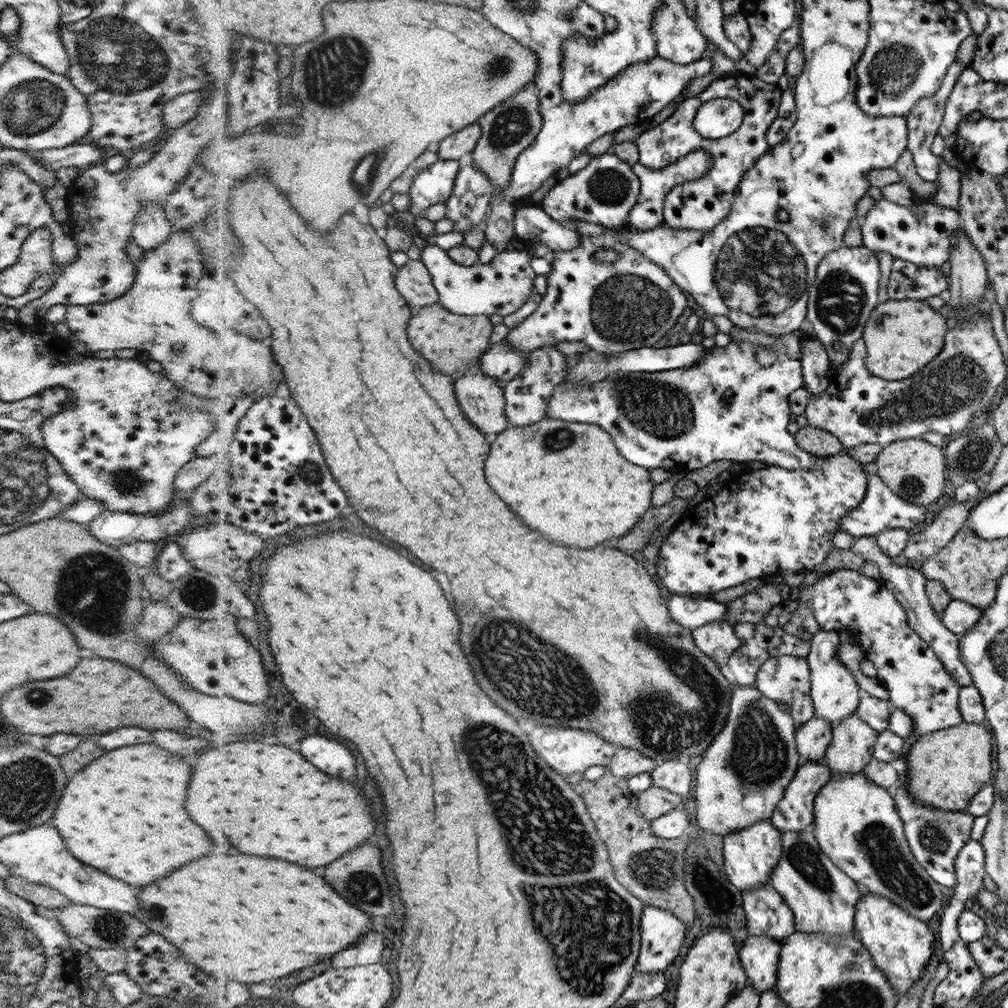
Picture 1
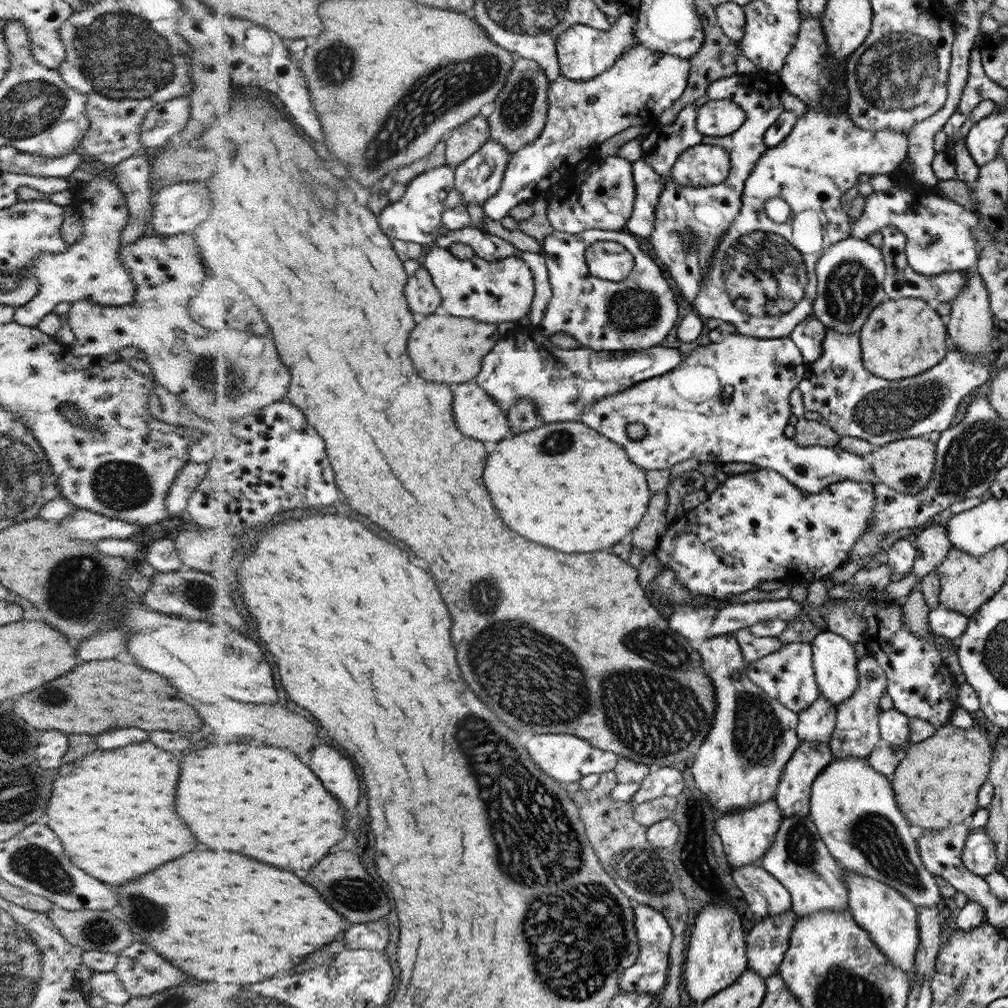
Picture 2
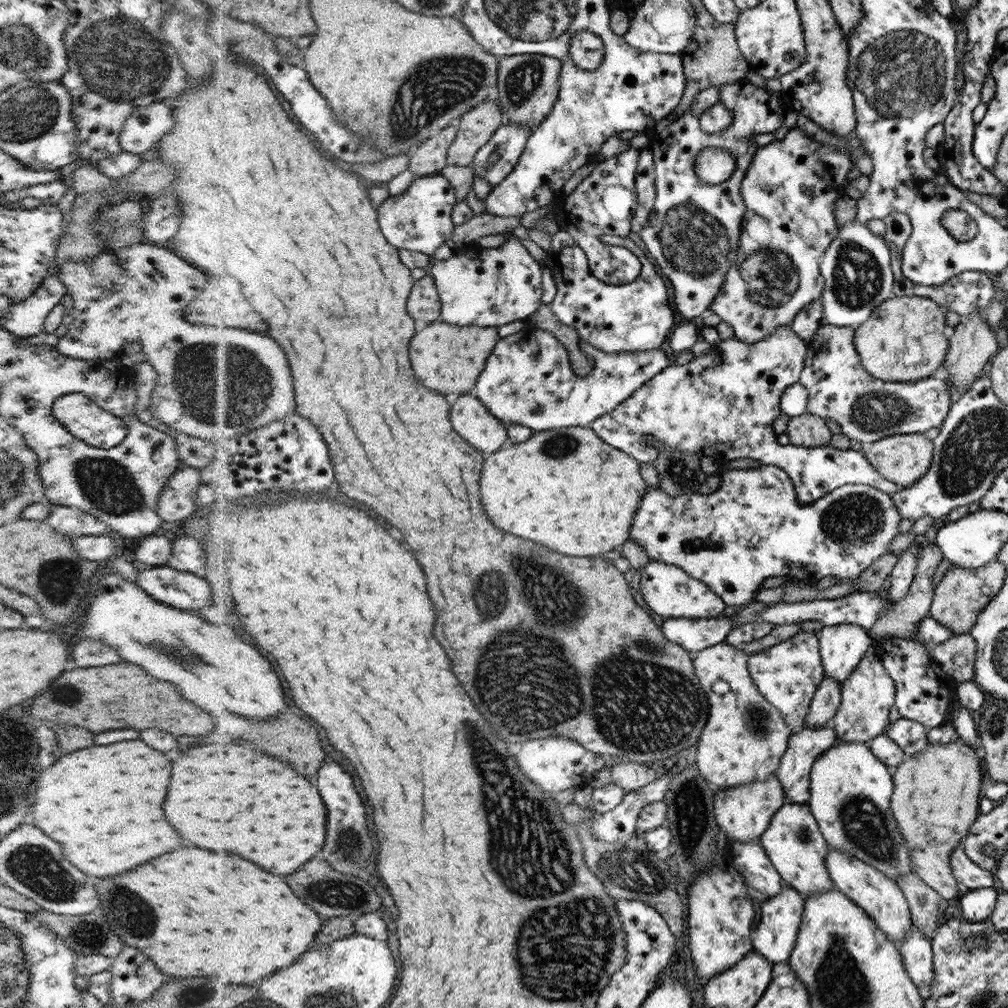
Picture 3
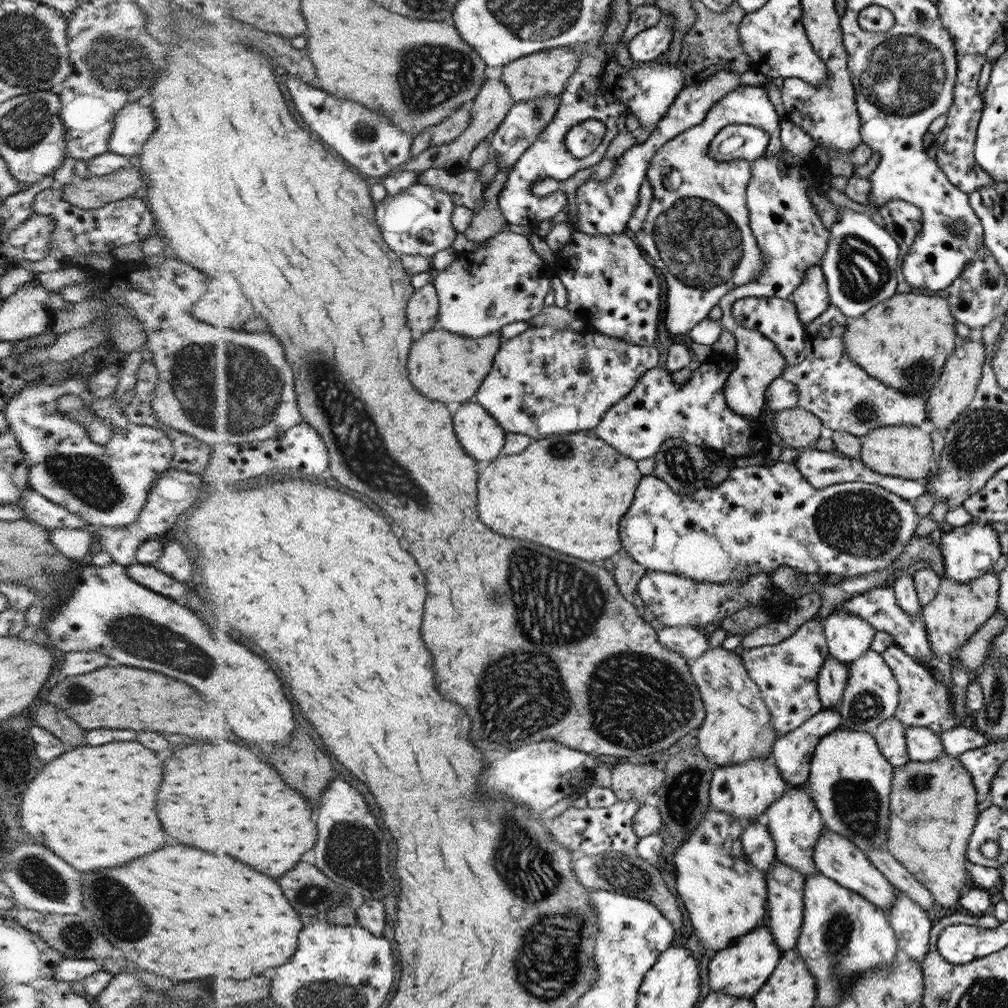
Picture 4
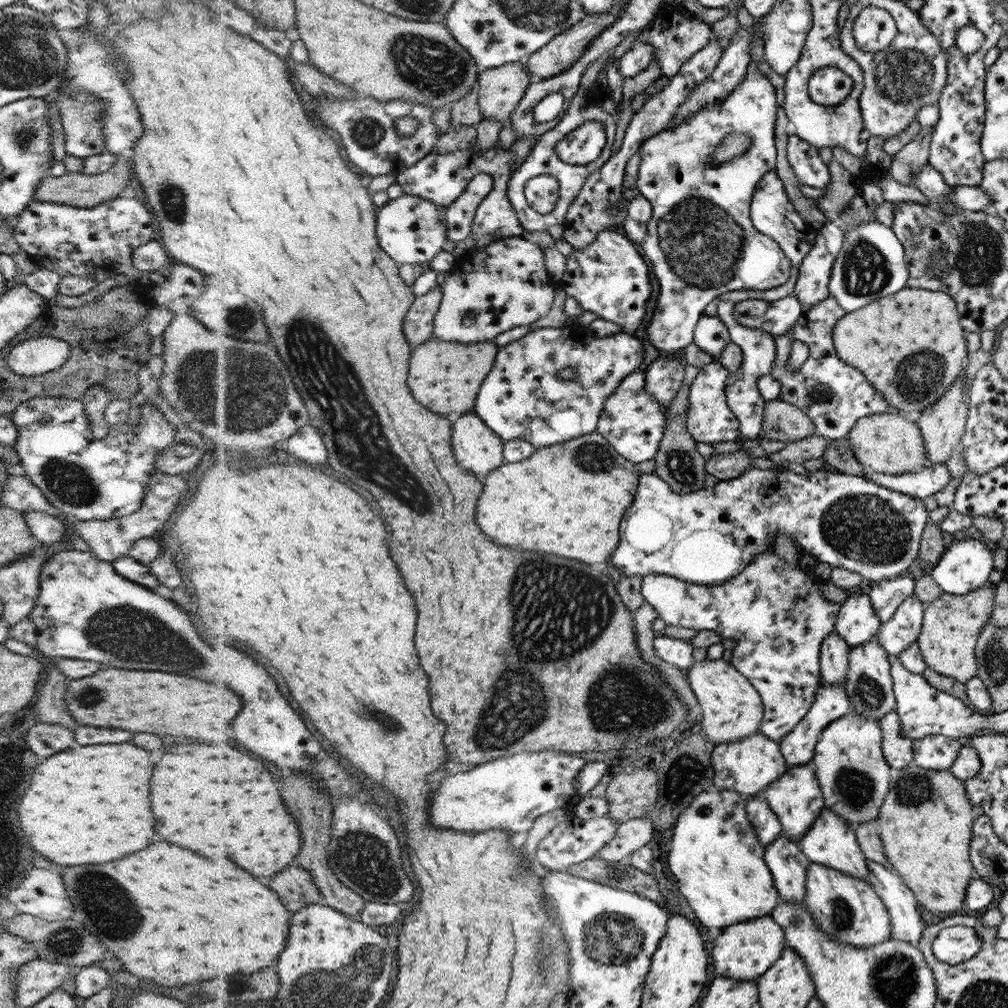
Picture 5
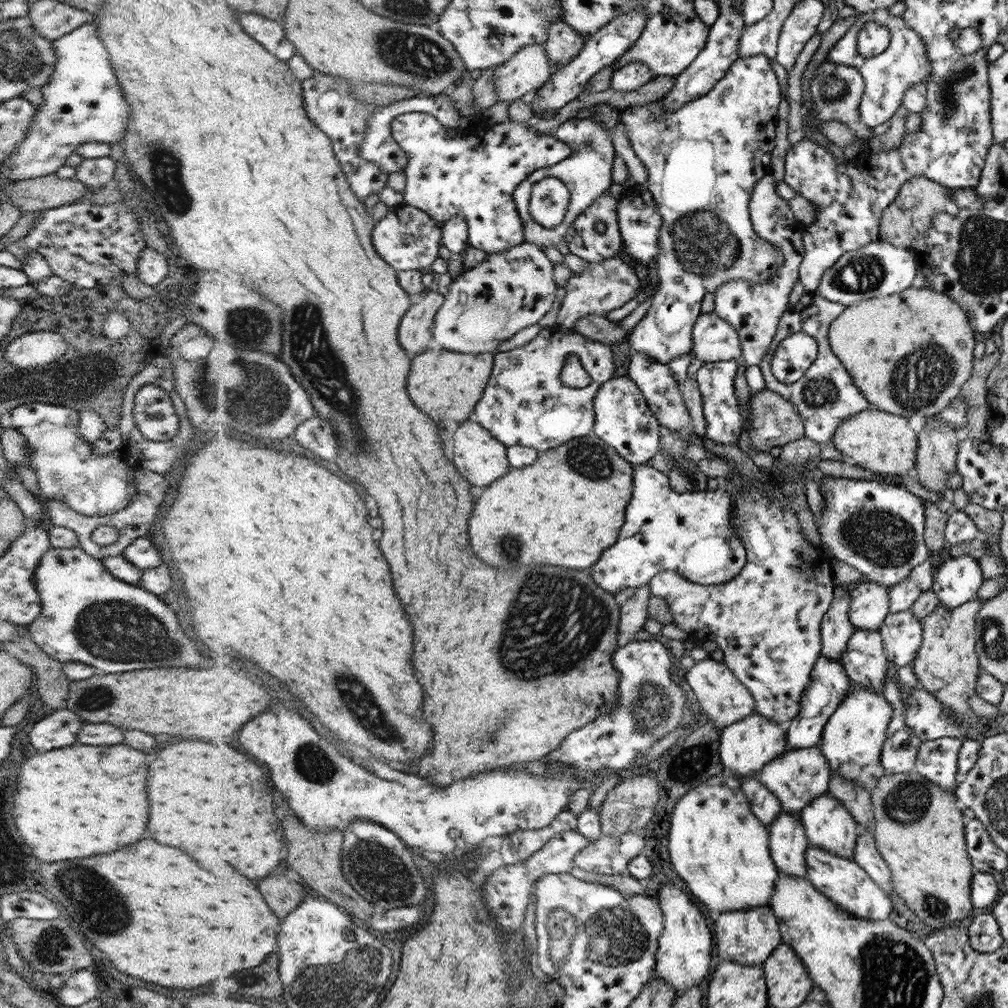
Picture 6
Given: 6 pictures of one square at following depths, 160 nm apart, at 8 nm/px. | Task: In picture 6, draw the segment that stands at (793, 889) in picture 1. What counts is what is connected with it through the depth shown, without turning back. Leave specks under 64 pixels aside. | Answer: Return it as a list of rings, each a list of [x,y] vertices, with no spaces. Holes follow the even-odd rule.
[[[819,746],[810,748],[787,749],[778,758],[766,764],[757,775],[780,801],[781,812],[799,815],[809,805],[829,793],[831,784],[831,765]]]

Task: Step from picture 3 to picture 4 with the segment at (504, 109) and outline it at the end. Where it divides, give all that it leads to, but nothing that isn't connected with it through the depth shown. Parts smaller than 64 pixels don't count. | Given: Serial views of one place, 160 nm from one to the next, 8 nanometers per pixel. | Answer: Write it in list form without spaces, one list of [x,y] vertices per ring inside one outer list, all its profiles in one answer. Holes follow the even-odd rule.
[[[556,47],[520,57],[510,64],[502,66],[501,79],[509,87],[515,102],[529,101],[534,97],[546,98],[548,95],[560,97],[567,80],[575,74],[583,54],[572,47]]]

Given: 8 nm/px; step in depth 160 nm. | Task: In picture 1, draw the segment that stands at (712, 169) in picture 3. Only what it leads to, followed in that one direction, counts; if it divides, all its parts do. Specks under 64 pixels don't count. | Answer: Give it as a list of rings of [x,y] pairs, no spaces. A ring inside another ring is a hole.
[[[700,149],[698,151],[692,151],[691,154],[680,158],[676,163],[672,163],[670,166],[658,170],[645,167],[641,162],[633,164],[632,168],[635,169],[636,176],[640,177],[643,186],[642,194],[639,196],[635,206],[632,207],[630,218],[626,220],[626,225],[642,232],[660,226],[664,219],[663,207],[666,204],[668,192],[675,186],[682,185],[684,182],[702,178],[711,170],[712,160],[712,155],[709,152]]]

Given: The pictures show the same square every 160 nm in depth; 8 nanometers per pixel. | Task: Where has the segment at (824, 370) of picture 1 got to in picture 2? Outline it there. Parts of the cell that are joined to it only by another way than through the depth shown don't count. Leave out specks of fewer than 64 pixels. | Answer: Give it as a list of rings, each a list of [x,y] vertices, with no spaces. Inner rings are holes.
[[[814,313],[804,322],[796,326],[795,331],[789,336],[799,348],[799,352],[803,356],[803,361],[807,367],[820,360],[823,355],[823,344],[826,340],[827,330],[824,324],[814,318]]]

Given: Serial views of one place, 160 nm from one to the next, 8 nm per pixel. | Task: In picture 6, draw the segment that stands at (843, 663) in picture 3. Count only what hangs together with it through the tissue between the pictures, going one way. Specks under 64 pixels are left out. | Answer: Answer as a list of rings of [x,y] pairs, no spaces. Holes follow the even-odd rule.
[[[865,579],[850,587],[848,614],[854,628],[879,630],[890,612],[888,591],[884,585]]]

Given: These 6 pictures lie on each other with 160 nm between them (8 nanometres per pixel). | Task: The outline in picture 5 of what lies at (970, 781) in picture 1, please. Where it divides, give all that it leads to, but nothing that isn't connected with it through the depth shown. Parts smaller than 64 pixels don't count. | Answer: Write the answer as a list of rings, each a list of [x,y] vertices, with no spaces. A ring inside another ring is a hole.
[[[909,765],[892,774],[892,792],[888,791],[888,799],[884,800],[877,820],[879,838],[888,863],[915,894],[920,908],[930,910],[941,919],[952,916],[964,906],[966,888],[971,884],[972,872],[975,872],[970,864],[971,856],[968,856],[968,848],[971,848],[974,838],[972,822],[975,822],[970,810],[970,800],[966,785],[949,770],[928,770]]]

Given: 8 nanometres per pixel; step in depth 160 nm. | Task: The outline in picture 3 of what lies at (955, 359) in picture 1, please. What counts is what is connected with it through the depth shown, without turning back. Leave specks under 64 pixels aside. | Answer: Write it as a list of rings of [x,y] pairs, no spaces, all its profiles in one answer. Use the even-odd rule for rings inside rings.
[[[822,324],[815,338],[806,344],[806,367],[799,384],[807,391],[807,411],[834,420],[844,436],[873,443],[895,434],[924,433],[944,424],[954,401],[946,369],[940,368],[936,376],[906,383],[879,380],[864,368],[855,348],[855,330],[846,326]]]

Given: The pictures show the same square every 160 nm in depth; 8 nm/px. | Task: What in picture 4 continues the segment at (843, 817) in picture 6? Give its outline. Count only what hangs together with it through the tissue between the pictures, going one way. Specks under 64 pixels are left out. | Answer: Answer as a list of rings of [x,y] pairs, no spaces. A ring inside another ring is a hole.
[[[824,830],[819,844],[814,852],[816,869],[819,873],[836,880],[844,888],[857,892],[872,904],[879,906],[886,914],[894,908],[896,888],[878,871],[876,866],[870,863],[868,856],[856,848],[854,842],[848,841],[847,837],[840,836],[839,833]]]

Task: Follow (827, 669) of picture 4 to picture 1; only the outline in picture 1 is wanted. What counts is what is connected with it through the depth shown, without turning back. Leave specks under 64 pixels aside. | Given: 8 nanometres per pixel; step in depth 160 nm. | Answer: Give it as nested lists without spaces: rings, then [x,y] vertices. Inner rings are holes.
[[[814,714],[812,719],[800,725],[797,732],[799,753],[806,761],[825,763],[827,748],[833,738],[833,725]]]

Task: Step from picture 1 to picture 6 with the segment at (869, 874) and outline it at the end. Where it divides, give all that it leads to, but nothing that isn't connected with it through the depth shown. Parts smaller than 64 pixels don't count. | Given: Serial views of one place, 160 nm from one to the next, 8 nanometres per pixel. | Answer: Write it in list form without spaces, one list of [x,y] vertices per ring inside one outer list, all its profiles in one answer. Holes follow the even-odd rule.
[[[852,682],[846,696],[830,715],[818,744],[831,765],[832,775],[840,775],[869,791],[876,788],[876,780],[886,774],[882,765],[882,750],[893,714],[894,708],[883,693]]]

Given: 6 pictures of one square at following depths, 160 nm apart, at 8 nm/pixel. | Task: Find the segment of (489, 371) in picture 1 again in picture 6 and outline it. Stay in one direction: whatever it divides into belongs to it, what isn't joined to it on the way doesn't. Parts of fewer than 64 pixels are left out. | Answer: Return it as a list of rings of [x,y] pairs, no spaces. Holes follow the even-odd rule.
[[[556,327],[544,328],[525,346],[495,354],[491,380],[483,398],[476,403],[473,419],[507,446],[528,445],[538,452],[548,451],[569,440],[592,434],[596,415],[594,398],[603,385],[616,376],[616,368],[620,368],[620,348],[616,348],[616,344],[598,343],[576,332],[562,333]],[[572,354],[589,373],[590,382],[585,388],[570,388],[560,382],[564,363]]]

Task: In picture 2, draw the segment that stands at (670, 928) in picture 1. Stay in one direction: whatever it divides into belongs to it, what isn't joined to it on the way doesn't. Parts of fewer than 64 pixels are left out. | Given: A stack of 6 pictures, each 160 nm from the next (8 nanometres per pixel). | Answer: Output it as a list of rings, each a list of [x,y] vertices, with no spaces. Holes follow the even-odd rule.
[[[638,904],[635,909],[635,928],[639,936],[640,952],[636,962],[623,972],[620,980],[621,992],[650,992],[658,994],[660,988],[666,986],[666,954],[671,950],[670,944],[674,943],[675,930],[670,930],[670,922],[665,913],[650,906]]]

